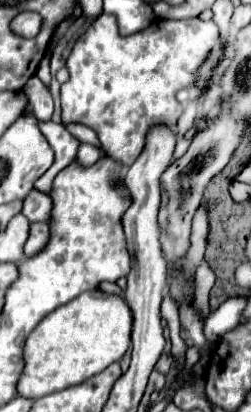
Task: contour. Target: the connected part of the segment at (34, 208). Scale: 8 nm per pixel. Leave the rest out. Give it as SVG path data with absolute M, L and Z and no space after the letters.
M31 190L27 198L23 200L23 210L21 210L29 222L47 222L51 214L51 198L39 190Z

